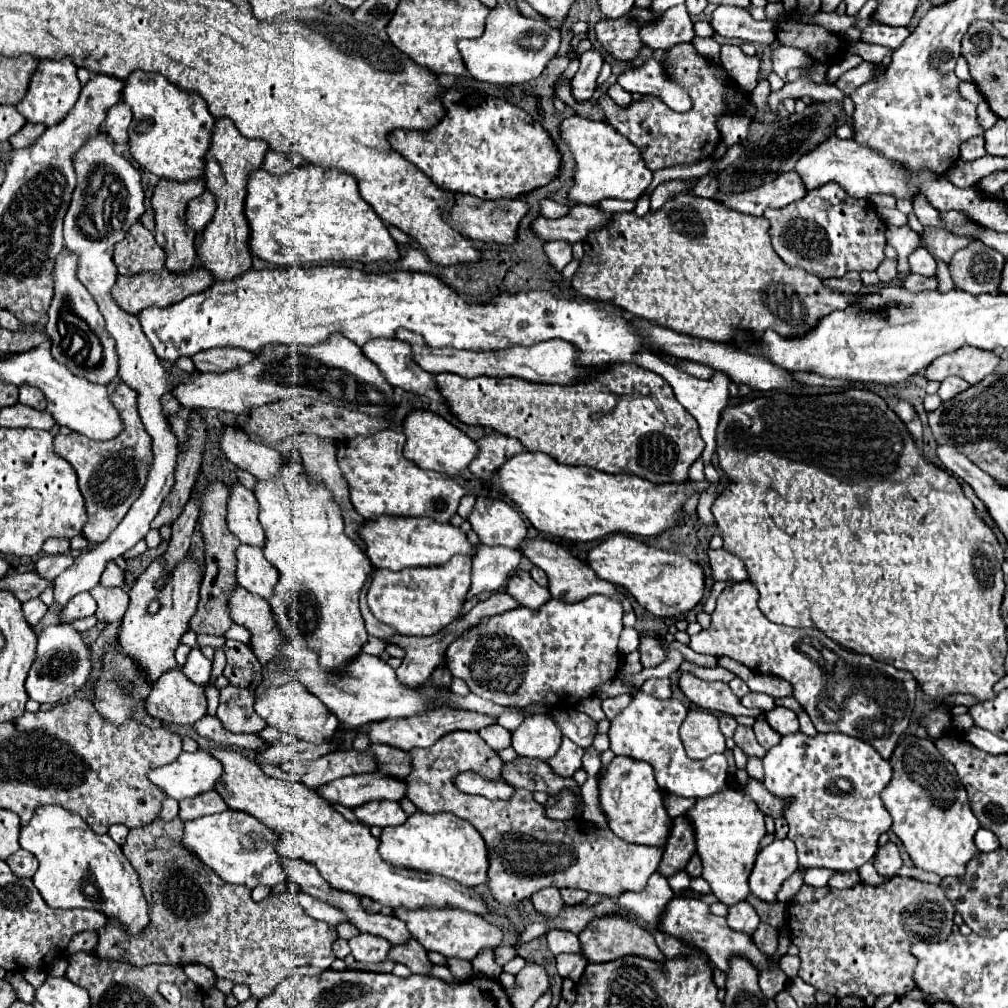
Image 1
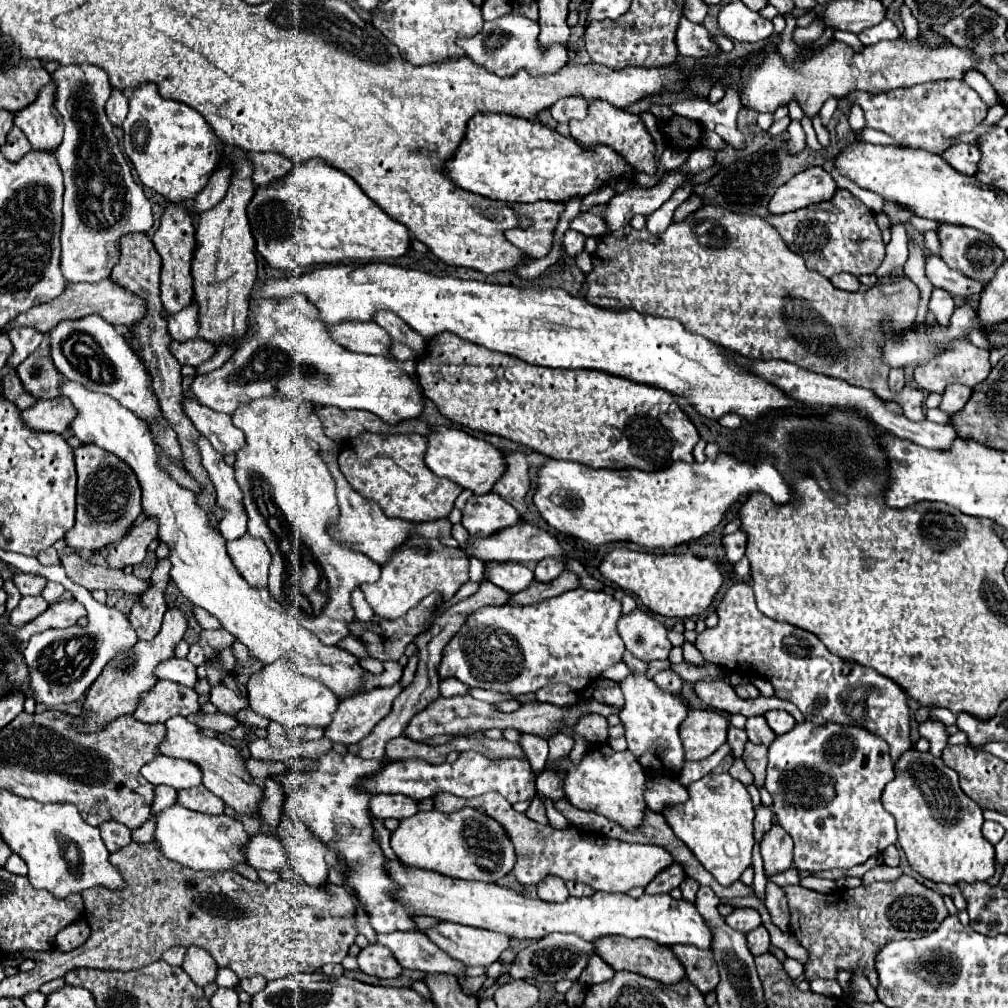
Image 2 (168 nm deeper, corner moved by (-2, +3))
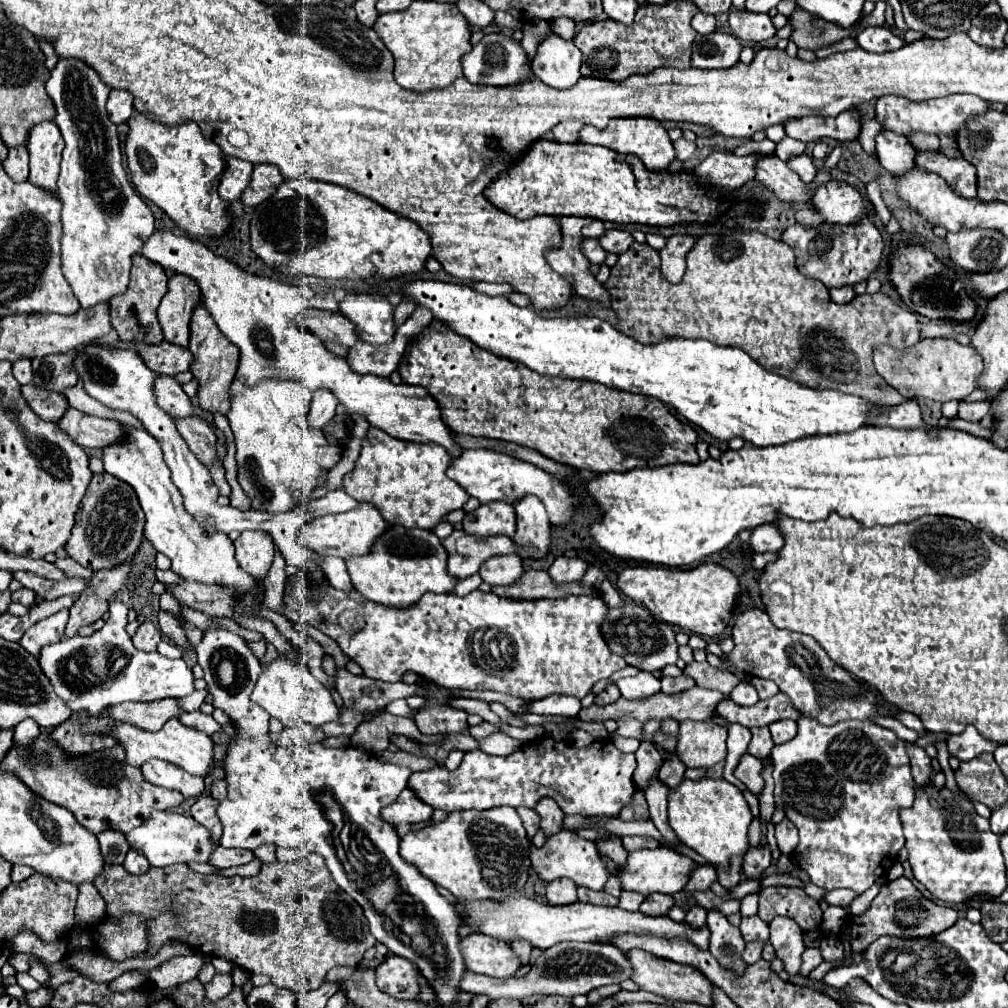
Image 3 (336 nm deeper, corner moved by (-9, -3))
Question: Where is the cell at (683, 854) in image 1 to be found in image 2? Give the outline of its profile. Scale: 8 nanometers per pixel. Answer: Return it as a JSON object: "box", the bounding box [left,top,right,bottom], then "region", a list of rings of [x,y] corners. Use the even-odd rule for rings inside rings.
{"box":[646,861,686,895],"region":[[[674,861],[670,867],[662,869],[646,887],[646,893],[650,895],[658,895],[658,893],[670,893],[674,887],[678,887],[682,881],[684,881],[686,873],[684,873],[684,867]]]}

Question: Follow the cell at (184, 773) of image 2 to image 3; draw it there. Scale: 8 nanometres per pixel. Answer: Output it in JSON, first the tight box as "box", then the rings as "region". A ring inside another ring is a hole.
{"box":[141,759,205,797],"region":[[[149,759],[143,763],[141,767],[143,777],[159,787],[165,789],[175,789],[179,793],[183,793],[183,797],[199,797],[205,791],[205,783],[203,777],[191,775],[185,769],[171,765],[167,761],[159,761],[159,759]]]}

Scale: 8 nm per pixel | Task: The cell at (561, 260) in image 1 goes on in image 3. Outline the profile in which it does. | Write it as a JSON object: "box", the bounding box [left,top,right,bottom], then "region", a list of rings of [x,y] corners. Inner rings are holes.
{"box":[583,239,607,265],"region":[[[583,239],[583,255],[597,265],[603,265],[607,251],[603,251],[603,247],[599,245],[597,239]]]}

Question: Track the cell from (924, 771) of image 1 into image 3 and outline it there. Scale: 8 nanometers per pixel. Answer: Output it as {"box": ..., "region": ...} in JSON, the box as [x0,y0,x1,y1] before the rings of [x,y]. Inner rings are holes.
{"box":[901,785,1007,905],"region":[[[927,785],[927,789],[917,787],[915,805],[911,809],[903,809],[901,821],[903,821],[905,847],[909,851],[909,865],[913,869],[913,875],[919,883],[925,885],[925,889],[933,897],[951,905],[959,905],[973,899],[975,895],[999,897],[1005,891],[1007,869],[999,847],[999,837],[991,831],[989,819],[979,817],[967,799],[953,795],[949,789],[943,789],[939,793],[933,785]]]}

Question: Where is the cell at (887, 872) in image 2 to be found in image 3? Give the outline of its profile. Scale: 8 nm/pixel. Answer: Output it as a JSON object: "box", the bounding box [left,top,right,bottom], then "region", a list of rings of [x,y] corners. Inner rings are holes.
{"box":[823,889,857,907],"region":[[[833,889],[833,891],[827,891],[827,893],[823,895],[823,901],[827,901],[829,905],[845,907],[845,905],[849,905],[855,897],[857,897],[857,893],[849,891],[849,889]]]}

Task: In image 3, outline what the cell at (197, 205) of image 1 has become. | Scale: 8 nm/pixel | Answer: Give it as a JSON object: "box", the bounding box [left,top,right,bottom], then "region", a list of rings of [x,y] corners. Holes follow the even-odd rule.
{"box":[219,157,253,201],"region":[[[227,157],[225,161],[225,171],[221,177],[221,185],[219,185],[219,195],[225,201],[235,201],[241,197],[243,189],[249,185],[249,177],[251,177],[253,165],[243,161],[243,159],[235,159],[235,157]]]}

